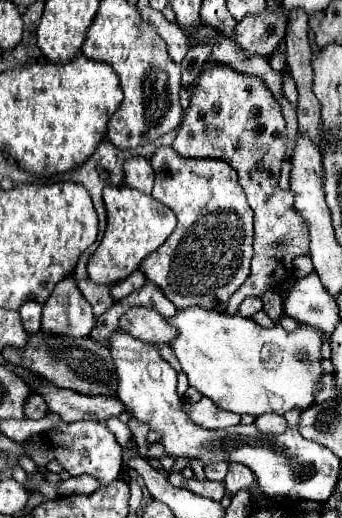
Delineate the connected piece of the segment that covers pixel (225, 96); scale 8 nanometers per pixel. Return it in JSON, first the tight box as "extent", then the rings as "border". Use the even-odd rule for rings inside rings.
{"extent":[173,64,309,314],"border":[[[217,64],[201,72],[201,78],[191,96],[189,110],[177,130],[173,148],[187,158],[219,158],[229,162],[239,172],[239,184],[245,190],[249,206],[255,212],[255,240],[253,240],[255,254],[251,260],[251,274],[245,280],[245,284],[231,296],[225,308],[225,314],[237,314],[237,308],[243,302],[243,298],[263,296],[269,284],[285,282],[285,278],[293,274],[295,256],[309,252],[309,236],[307,236],[307,230],[303,228],[301,218],[293,208],[293,196],[289,190],[281,190],[277,184],[279,168],[283,164],[283,154],[285,154],[285,120],[281,114],[281,106],[261,78],[235,72],[225,64]]]}

